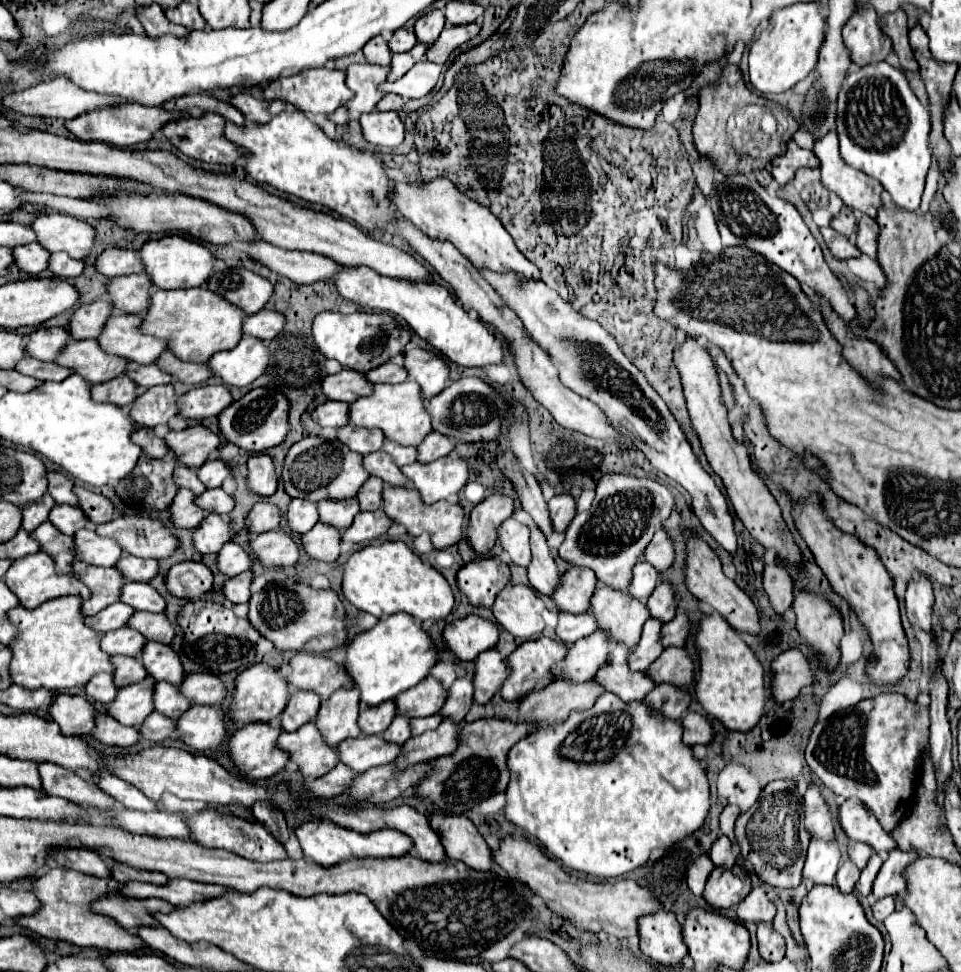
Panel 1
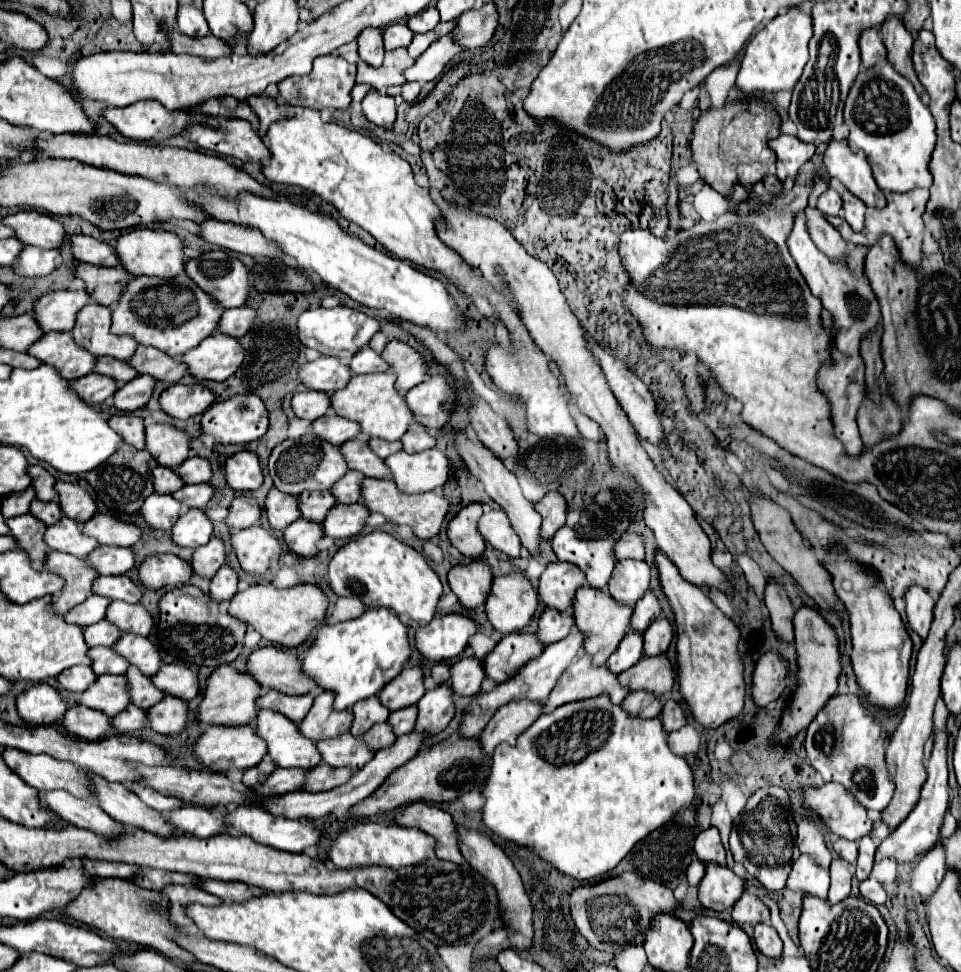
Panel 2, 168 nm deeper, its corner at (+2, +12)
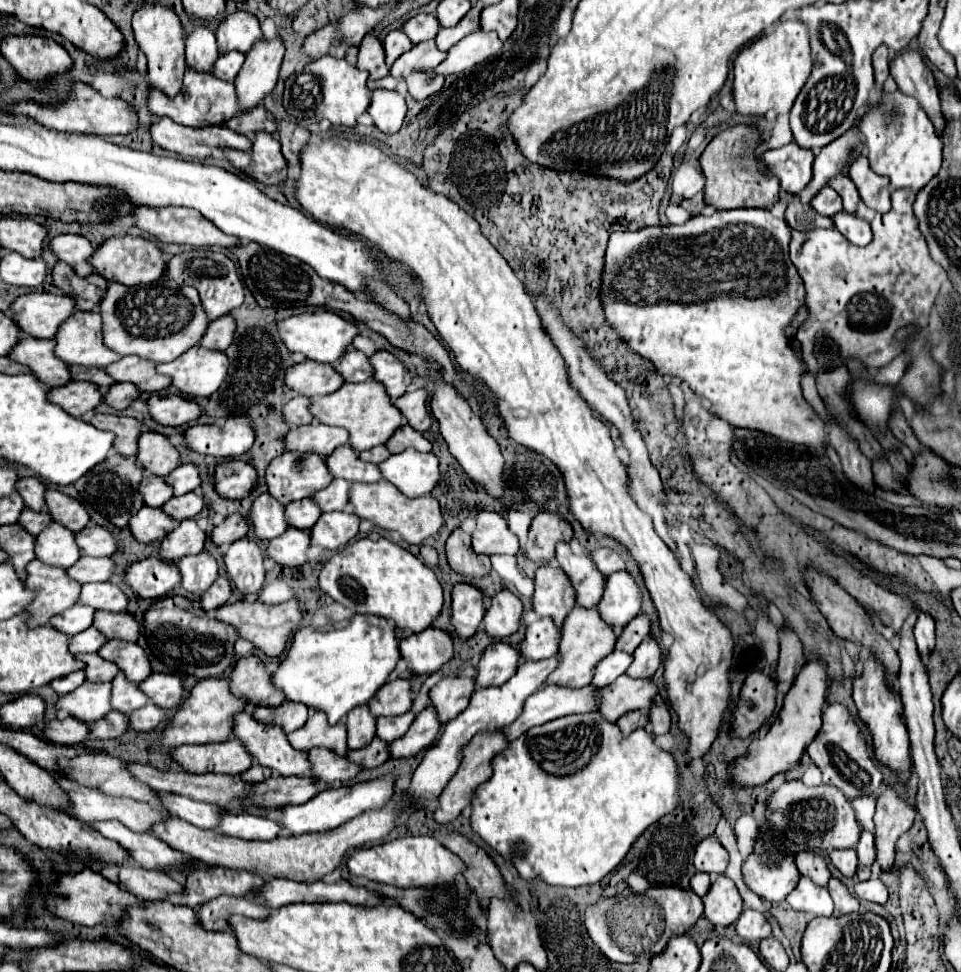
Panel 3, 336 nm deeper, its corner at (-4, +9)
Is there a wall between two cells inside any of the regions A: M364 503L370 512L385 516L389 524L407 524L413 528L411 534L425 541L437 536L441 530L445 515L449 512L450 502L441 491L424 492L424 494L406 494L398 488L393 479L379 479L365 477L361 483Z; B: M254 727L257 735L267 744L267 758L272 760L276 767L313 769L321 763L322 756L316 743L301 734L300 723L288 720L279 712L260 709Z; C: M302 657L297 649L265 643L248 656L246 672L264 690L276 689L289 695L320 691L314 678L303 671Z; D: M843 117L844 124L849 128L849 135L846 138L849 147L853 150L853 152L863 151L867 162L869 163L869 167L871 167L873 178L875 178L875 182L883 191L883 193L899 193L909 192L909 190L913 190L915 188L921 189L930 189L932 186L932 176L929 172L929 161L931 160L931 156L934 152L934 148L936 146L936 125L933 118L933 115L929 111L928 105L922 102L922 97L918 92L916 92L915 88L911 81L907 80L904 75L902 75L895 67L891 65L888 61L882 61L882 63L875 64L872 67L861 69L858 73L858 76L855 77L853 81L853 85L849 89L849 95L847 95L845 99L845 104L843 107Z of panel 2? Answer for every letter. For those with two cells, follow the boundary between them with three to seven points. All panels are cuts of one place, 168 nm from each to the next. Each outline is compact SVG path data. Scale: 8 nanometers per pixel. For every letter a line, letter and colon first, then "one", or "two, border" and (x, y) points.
A: one
B: one
C: one
D: one

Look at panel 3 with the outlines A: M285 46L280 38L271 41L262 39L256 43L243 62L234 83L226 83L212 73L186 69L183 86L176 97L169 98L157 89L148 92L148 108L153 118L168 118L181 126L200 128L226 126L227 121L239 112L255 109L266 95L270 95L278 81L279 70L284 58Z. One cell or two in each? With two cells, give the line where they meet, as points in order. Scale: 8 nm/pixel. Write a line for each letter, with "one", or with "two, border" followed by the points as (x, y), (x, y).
A: two, border (234, 83), (236, 103), (240, 111)

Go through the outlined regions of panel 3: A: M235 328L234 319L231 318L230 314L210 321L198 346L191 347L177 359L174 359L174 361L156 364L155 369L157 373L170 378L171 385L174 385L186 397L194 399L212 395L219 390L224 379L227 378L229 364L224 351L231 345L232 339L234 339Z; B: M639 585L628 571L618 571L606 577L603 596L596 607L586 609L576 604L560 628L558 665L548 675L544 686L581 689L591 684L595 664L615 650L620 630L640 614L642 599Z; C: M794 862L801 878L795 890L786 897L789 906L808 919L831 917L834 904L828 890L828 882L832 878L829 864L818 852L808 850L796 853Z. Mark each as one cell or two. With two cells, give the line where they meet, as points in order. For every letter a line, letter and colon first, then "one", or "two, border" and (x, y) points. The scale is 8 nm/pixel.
A: two, border (198, 346), (211, 349), (223, 351)
B: two, border (596, 607), (599, 617), (608, 626), (620, 629)
C: two, border (801, 877), (809, 878), (818, 886), (827, 886)

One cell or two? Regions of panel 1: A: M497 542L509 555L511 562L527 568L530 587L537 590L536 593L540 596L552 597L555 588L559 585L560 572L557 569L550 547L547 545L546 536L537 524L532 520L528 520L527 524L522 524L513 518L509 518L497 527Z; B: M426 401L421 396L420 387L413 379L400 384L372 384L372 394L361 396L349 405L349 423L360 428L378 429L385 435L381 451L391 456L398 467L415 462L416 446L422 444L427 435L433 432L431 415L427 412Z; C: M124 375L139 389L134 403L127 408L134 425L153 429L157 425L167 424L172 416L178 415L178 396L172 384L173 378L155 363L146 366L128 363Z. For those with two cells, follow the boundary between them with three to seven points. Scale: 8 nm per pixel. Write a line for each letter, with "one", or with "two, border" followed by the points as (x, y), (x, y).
A: two, border (527, 524), (529, 552), (531, 554), (530, 561), (525, 566)
B: two, border (385, 439), (391, 439), (404, 446), (415, 447)
C: two, border (171, 383), (154, 385), (139, 392)

